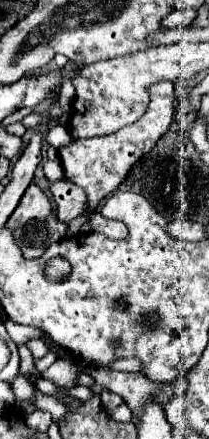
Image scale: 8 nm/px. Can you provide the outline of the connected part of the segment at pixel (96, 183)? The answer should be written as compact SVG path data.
M159 81L159 83L151 85L149 97L151 97L149 109L135 123L131 123L111 135L71 141L69 145L65 145L57 151L65 177L87 193L89 211L95 211L97 203L121 185L121 181L127 177L127 169L131 169L131 165L135 165L135 161L139 161L139 157L143 157L143 153L147 153L147 149L151 149L155 145L155 141L159 141L159 137L163 137L163 133L169 131L173 117L175 117L175 103L177 103L173 83Z

